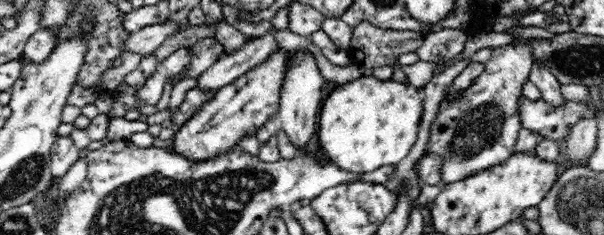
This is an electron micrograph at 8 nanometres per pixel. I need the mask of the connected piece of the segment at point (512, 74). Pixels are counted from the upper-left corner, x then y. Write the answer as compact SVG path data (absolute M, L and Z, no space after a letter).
M505 45L504 47L497 47L490 56L490 59L485 63L483 72L469 84L466 90L460 91L457 95L449 95L449 92L447 92L440 103L439 110L436 114L437 116L431 124L431 135L429 136L429 141L425 147L425 156L438 156L438 158L442 160L442 168L440 171L441 182L439 182L441 186L471 178L471 176L474 176L477 172L488 170L491 166L503 163L507 158L510 158L513 154L517 153L516 145L517 142L519 142L519 134L523 128L520 112L521 98L523 98L522 90L526 82L529 81L532 66L532 48L529 47L529 45Z

